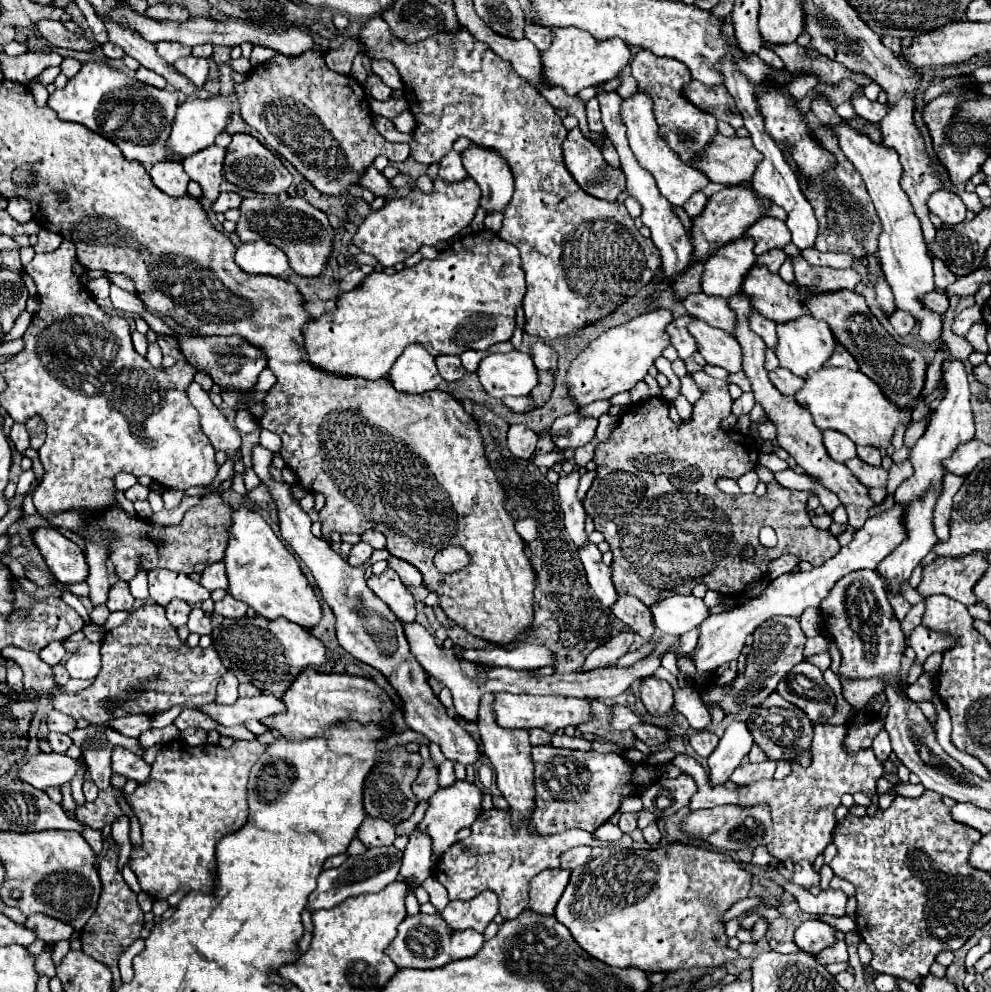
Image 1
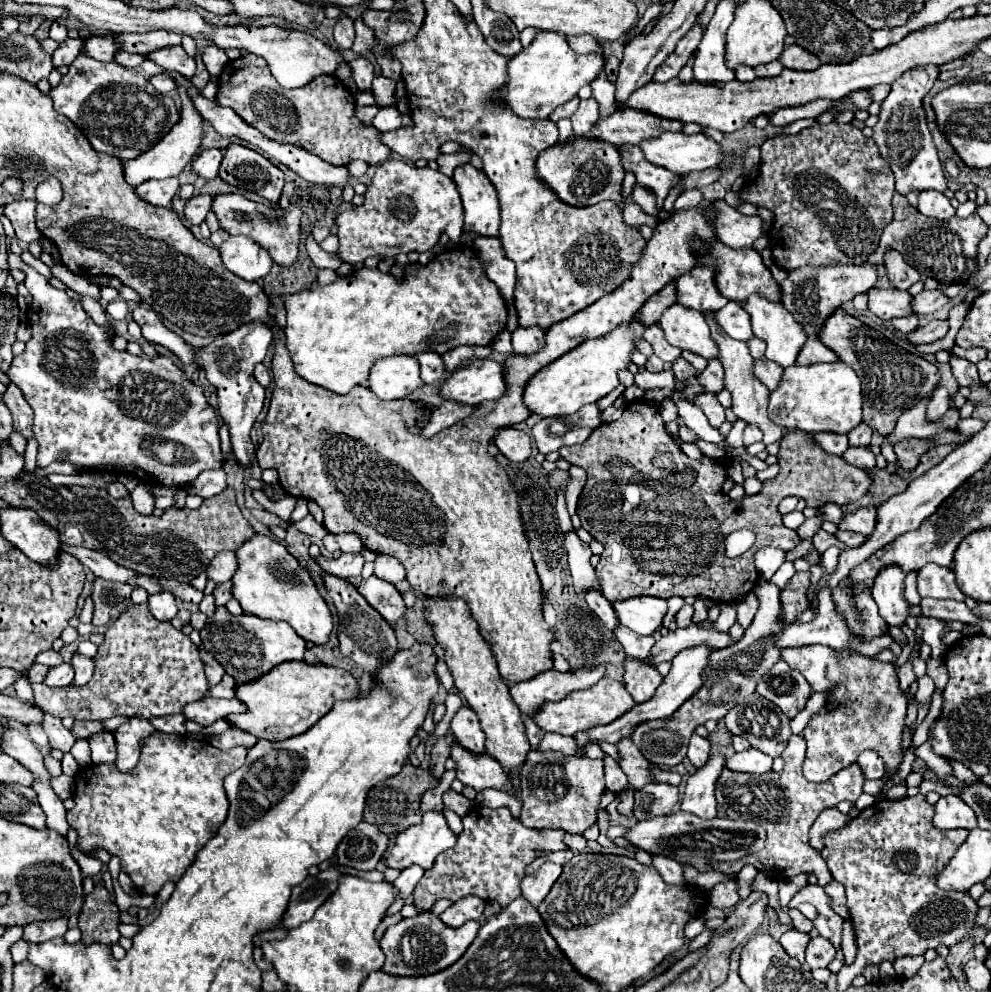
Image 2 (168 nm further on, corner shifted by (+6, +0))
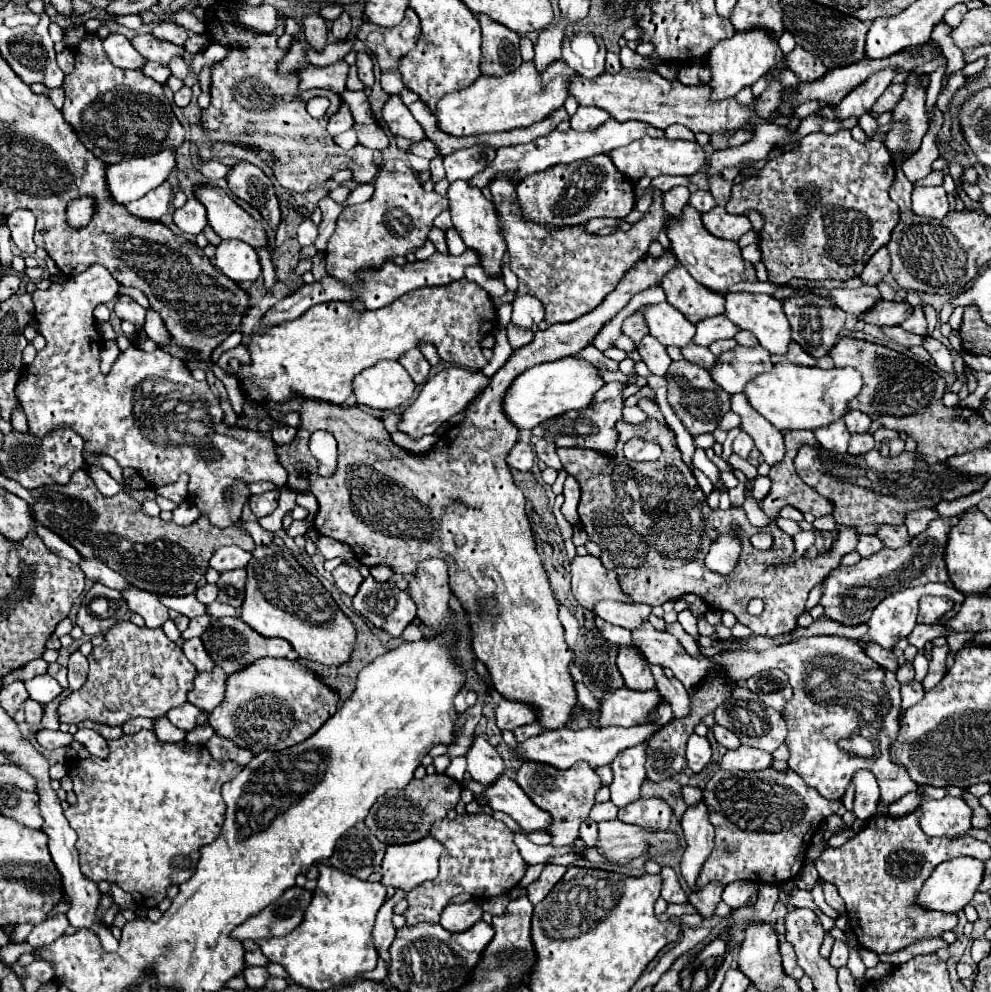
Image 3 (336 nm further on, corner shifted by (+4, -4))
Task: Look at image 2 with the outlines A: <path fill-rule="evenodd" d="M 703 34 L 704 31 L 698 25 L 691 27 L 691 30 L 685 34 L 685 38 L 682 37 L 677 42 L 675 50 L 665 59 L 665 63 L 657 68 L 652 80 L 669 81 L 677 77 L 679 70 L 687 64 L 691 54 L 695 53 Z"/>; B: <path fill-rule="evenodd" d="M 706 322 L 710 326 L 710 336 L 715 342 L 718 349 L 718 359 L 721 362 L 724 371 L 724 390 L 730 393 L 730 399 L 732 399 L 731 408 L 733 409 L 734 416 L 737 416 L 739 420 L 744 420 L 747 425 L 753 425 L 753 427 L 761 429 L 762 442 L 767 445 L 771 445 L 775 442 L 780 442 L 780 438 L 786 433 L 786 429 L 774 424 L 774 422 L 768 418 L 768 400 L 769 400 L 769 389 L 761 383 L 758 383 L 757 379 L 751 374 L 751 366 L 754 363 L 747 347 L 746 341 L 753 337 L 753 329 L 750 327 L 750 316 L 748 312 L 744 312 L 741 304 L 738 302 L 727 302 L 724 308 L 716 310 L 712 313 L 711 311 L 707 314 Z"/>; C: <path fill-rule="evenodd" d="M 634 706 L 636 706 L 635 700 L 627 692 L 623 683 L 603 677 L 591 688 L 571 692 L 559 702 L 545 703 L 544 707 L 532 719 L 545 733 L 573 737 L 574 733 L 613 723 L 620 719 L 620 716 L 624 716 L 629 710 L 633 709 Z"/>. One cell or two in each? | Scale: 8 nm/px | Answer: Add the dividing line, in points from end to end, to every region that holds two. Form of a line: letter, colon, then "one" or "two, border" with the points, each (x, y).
A: one
B: two, border (713, 313), (711, 318), (722, 331), (735, 339), (745, 341)
C: one

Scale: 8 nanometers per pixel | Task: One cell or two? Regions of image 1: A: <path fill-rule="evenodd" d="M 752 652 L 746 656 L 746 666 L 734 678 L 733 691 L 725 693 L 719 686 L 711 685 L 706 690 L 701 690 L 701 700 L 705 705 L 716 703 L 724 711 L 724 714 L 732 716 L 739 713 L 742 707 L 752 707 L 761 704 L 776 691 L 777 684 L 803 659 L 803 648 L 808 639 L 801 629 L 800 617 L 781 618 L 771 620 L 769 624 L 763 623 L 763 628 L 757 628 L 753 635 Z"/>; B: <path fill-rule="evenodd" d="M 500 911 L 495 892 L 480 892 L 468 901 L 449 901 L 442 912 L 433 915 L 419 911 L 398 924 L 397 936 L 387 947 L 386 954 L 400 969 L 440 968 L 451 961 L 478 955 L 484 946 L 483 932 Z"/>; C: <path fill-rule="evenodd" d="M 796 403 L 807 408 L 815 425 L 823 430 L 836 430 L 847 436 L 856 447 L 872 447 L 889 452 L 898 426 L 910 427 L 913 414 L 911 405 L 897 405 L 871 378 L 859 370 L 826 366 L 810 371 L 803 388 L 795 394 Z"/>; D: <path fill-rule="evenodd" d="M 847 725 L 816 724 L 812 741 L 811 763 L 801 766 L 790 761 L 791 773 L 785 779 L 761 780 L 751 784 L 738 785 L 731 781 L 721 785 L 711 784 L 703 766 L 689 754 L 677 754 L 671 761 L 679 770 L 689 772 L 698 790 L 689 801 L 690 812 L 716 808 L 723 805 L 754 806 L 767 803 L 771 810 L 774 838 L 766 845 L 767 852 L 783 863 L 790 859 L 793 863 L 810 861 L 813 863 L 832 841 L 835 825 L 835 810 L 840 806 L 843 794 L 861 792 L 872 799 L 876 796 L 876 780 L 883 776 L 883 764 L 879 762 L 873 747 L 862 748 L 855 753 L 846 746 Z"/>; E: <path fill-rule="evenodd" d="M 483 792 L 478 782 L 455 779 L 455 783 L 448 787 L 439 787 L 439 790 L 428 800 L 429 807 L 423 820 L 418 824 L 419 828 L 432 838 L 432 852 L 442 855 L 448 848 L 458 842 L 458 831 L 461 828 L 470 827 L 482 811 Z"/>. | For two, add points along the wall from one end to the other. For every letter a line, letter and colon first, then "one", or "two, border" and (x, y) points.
A: one
B: two, border (440, 913), (442, 918), (455, 929), (472, 928), (481, 933)
C: one
D: one
E: one

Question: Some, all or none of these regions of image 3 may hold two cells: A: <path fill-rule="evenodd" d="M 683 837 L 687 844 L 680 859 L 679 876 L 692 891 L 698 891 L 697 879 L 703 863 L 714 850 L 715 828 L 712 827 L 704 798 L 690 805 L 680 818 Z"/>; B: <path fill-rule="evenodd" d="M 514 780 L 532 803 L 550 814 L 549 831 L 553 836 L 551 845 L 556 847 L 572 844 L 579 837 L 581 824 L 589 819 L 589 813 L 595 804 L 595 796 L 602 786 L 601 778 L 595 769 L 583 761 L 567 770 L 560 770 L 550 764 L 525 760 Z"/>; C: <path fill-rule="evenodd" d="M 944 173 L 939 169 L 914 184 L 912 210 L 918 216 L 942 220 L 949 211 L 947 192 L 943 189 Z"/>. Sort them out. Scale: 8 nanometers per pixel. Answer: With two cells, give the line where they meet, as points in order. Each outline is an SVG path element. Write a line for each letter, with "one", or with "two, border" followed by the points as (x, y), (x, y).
A: one
B: one
C: two, border (941, 185), (927, 186), (914, 187)

